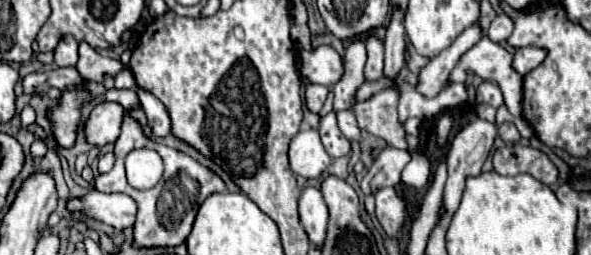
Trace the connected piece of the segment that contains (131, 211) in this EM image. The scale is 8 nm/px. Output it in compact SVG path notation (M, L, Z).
M92 189L82 197L68 199L66 207L70 213L84 213L90 219L112 225L116 231L132 227L136 219L136 201L124 193L102 193Z

